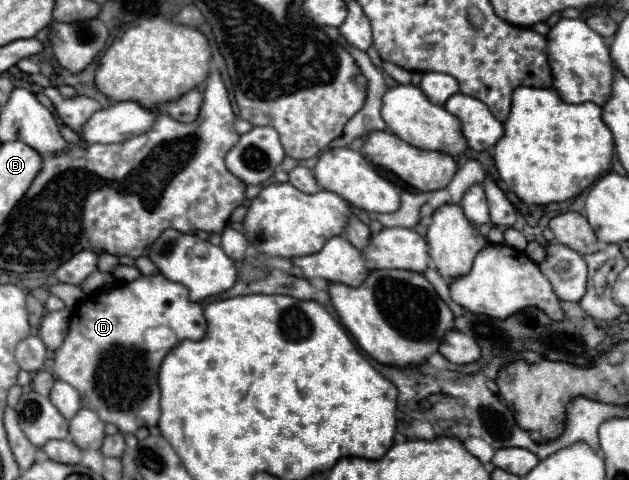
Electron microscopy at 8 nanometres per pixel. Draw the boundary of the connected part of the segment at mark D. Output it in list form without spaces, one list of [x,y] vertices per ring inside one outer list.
[[[155,274],[155,276],[141,276],[139,280],[133,280],[133,282],[123,282],[123,284],[117,284],[115,288],[107,290],[107,292],[101,292],[101,294],[93,294],[89,296],[75,312],[73,312],[73,318],[71,318],[71,326],[69,326],[69,334],[63,342],[63,346],[55,352],[55,374],[59,380],[71,384],[79,394],[81,394],[81,402],[85,408],[97,412],[101,416],[103,422],[109,422],[109,424],[115,424],[123,434],[135,434],[141,426],[157,426],[157,420],[159,420],[159,388],[157,388],[157,368],[161,368],[161,360],[169,354],[169,350],[173,349],[173,346],[181,340],[201,340],[205,336],[205,316],[203,316],[203,306],[201,304],[195,304],[189,300],[189,290],[183,286],[183,284],[177,284],[177,282],[171,282],[167,280],[165,276],[161,274]]]

